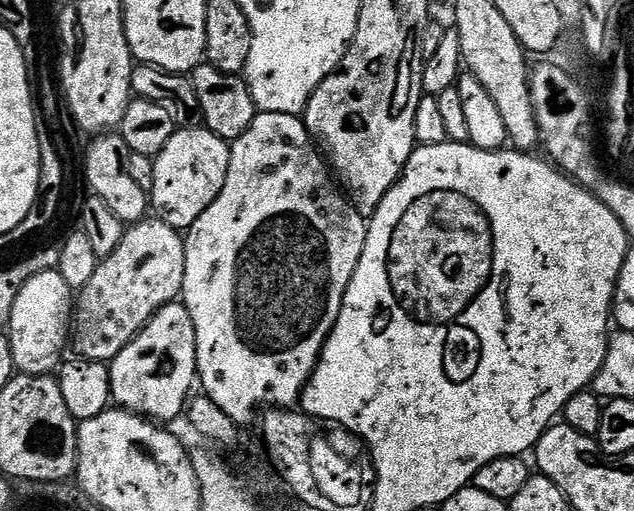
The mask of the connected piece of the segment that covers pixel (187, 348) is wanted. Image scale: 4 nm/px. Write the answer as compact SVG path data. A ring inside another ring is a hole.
M183 303L167 304L135 335L135 338L129 342L129 346L125 346L125 350L121 350L121 354L117 354L117 358L110 361L111 399L118 407L137 416L146 416L149 420L156 422L175 420L178 416L184 415L189 397L192 395L191 387L196 387L196 366L197 338L193 318Z

